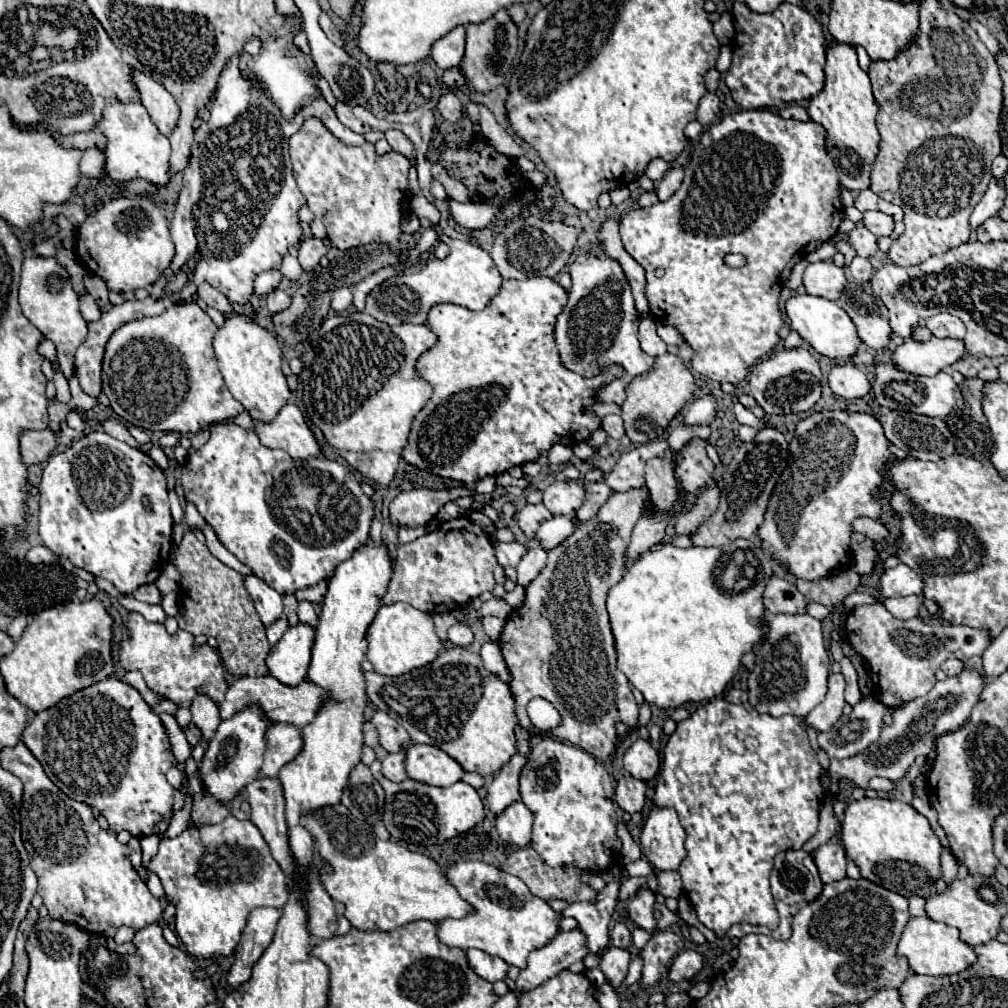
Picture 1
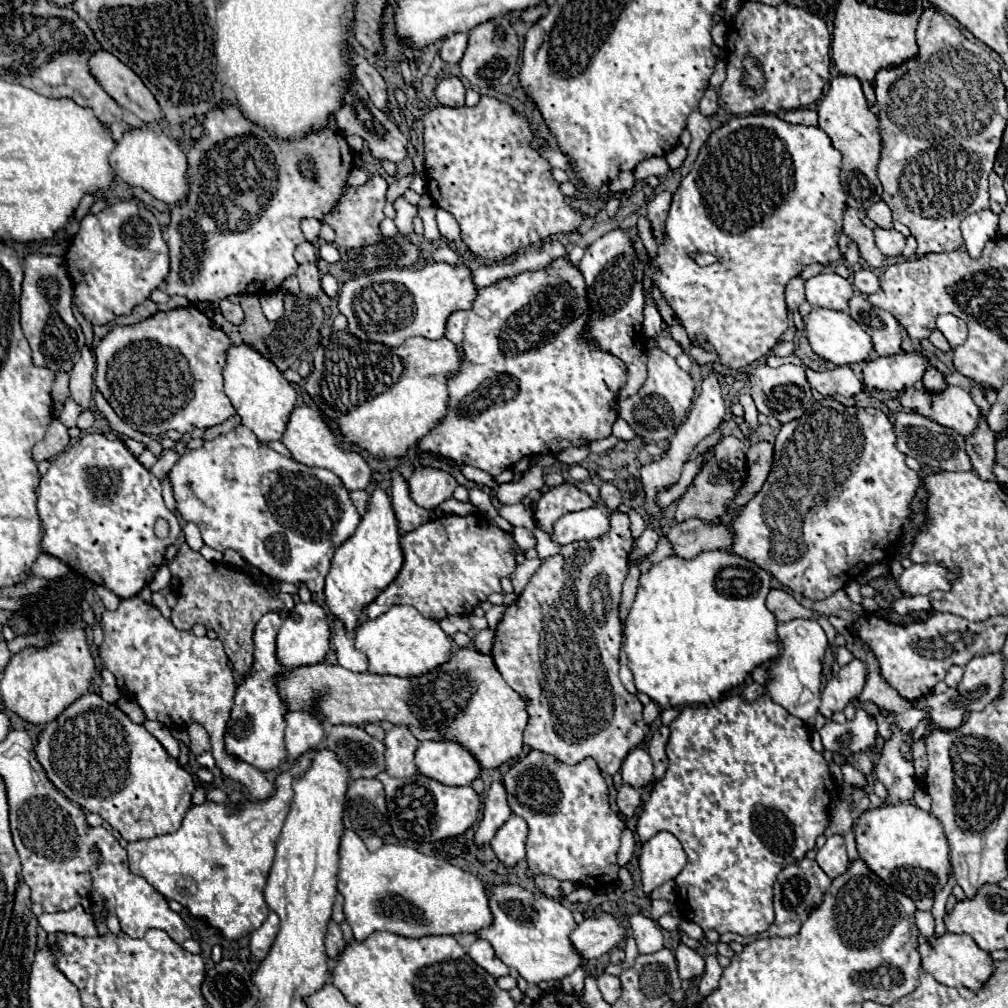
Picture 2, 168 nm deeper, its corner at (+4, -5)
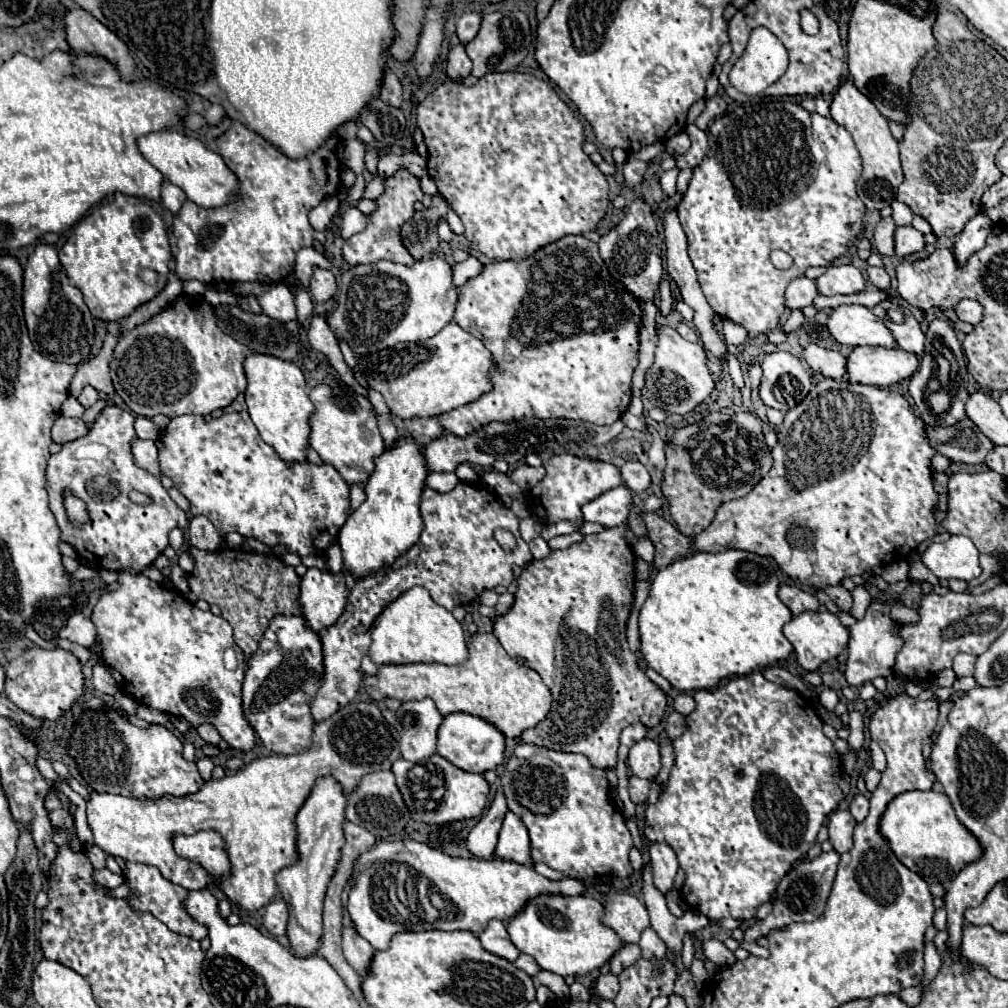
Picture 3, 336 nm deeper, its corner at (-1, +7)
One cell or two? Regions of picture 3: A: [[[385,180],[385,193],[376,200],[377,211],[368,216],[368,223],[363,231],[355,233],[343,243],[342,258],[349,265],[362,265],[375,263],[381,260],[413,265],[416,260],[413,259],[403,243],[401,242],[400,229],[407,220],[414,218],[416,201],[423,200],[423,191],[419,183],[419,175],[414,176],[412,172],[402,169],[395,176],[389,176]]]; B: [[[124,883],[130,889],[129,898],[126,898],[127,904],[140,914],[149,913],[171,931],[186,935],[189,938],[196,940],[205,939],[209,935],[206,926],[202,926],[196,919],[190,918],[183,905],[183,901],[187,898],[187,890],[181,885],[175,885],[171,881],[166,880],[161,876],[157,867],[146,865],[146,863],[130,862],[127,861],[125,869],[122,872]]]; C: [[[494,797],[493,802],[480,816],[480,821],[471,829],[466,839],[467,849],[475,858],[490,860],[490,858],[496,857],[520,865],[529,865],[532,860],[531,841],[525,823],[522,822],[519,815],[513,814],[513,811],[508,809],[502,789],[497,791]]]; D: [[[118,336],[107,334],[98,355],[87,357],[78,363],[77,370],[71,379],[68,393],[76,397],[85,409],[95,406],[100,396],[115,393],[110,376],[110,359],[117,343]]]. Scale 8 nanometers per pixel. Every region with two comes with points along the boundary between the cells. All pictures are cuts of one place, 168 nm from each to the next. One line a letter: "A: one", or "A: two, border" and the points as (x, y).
A: one
B: one
C: two, border (509, 810), (504, 815), (498, 830), (493, 852), (495, 856)
D: two, border (102, 395), (92, 385), (87, 384), (76, 397)

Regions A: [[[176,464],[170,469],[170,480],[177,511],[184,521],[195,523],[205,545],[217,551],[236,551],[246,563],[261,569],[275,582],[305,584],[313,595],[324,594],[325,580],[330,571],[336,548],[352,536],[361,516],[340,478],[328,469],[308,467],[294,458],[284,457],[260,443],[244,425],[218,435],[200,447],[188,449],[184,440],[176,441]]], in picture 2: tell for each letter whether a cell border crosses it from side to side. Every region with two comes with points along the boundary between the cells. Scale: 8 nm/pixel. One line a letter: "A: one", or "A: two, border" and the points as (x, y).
A: one

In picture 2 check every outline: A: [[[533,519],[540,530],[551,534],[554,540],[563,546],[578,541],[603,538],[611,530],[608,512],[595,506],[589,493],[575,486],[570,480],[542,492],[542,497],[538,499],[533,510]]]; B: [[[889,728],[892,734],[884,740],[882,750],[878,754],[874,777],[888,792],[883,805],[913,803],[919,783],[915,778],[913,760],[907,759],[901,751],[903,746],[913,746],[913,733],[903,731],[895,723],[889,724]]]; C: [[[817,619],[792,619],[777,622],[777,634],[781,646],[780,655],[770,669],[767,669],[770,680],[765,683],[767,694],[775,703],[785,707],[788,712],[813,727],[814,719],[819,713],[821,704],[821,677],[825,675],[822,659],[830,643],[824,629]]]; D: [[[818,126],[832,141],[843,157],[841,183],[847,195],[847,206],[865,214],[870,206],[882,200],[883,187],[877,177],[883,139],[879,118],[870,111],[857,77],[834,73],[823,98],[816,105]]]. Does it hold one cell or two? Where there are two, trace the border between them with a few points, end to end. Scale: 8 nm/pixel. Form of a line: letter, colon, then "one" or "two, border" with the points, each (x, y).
A: two, border (594, 506), (568, 512), (554, 524), (551, 534)
B: one
C: one
D: one

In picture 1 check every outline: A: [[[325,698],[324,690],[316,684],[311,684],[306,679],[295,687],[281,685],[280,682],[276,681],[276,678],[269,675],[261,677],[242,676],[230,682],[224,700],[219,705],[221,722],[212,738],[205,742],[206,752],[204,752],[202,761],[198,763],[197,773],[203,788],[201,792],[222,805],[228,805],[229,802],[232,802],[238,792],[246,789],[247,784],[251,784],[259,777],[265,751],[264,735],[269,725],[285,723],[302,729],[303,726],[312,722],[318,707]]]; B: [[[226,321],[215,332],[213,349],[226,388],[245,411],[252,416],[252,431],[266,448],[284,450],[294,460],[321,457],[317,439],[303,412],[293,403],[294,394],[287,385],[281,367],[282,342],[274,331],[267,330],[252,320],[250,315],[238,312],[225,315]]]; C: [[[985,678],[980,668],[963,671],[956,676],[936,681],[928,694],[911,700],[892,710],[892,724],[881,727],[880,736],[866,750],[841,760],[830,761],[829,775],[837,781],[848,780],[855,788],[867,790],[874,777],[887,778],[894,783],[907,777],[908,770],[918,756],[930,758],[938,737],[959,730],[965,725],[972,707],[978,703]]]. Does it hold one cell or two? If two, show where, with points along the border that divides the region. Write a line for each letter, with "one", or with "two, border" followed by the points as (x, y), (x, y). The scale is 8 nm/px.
A: two, border (221, 720), (229, 718), (234, 713), (254, 704), (269, 724)
B: two, border (291, 400), (282, 405), (277, 414), (269, 421), (253, 419)
C: one

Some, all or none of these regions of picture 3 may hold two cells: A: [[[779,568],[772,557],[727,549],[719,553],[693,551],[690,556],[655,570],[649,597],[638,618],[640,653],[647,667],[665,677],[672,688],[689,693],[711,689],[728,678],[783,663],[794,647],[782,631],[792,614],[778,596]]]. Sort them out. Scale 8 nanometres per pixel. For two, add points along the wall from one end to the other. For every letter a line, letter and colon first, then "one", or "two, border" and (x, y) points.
A: one

